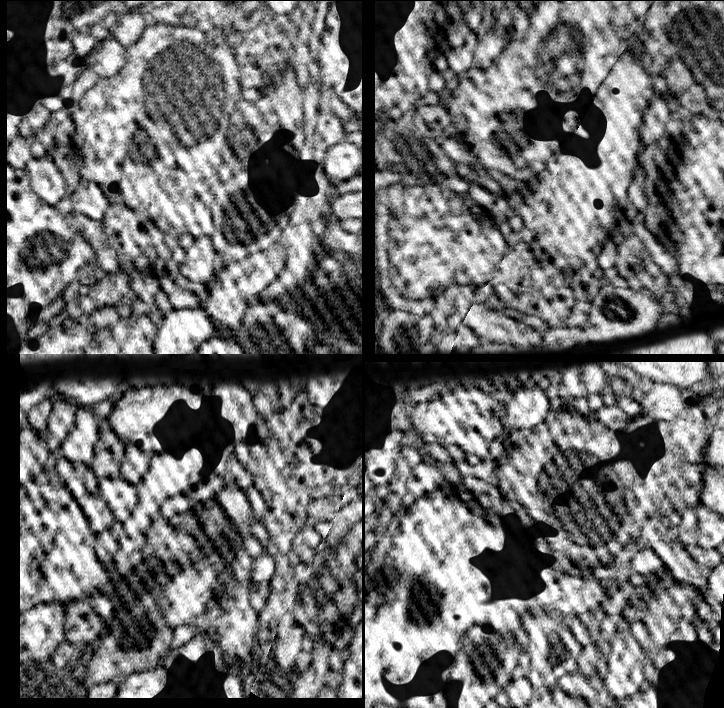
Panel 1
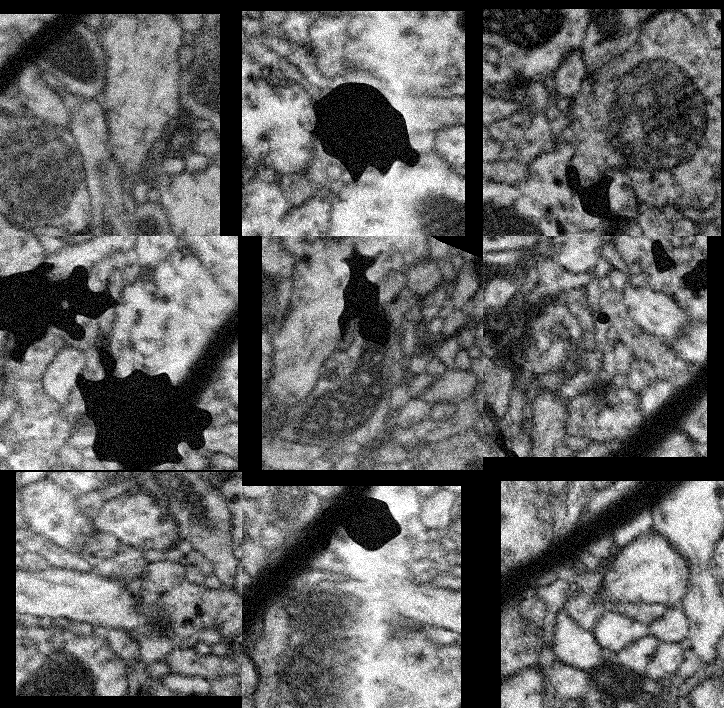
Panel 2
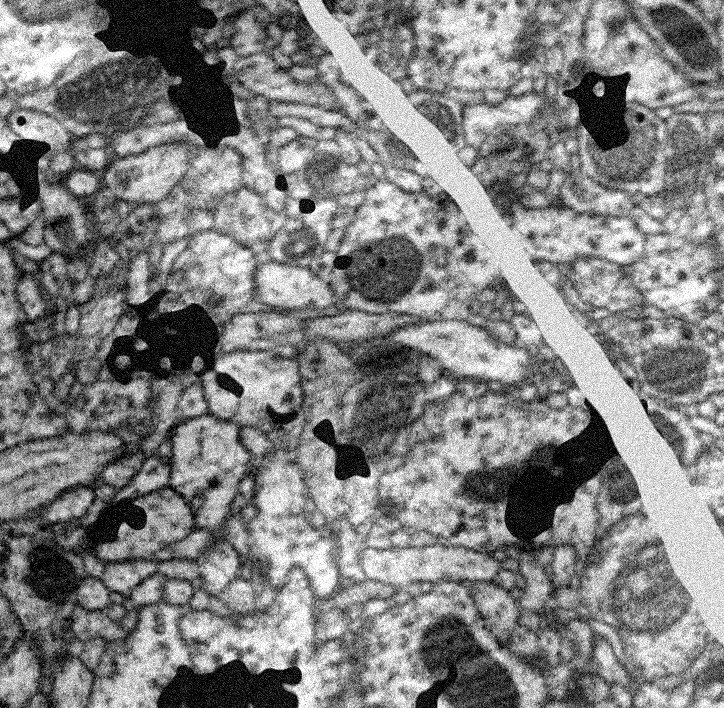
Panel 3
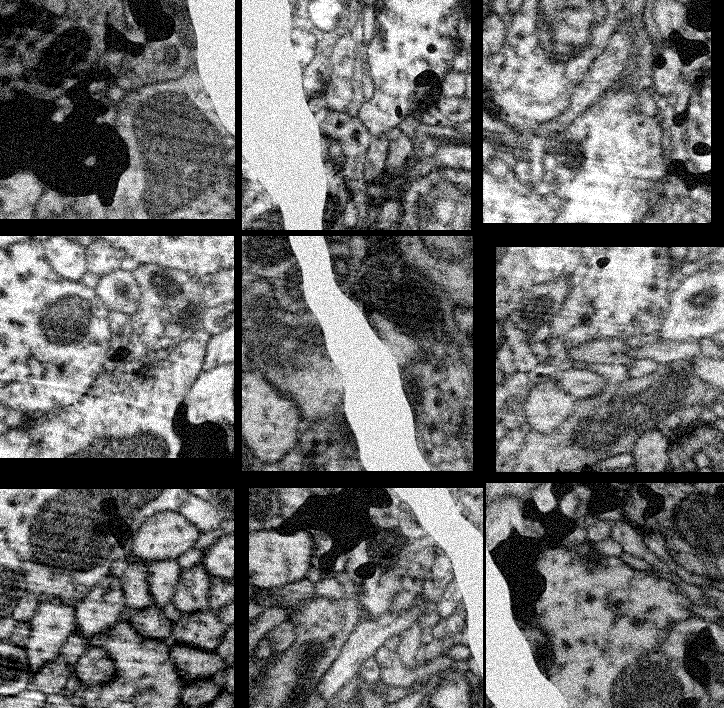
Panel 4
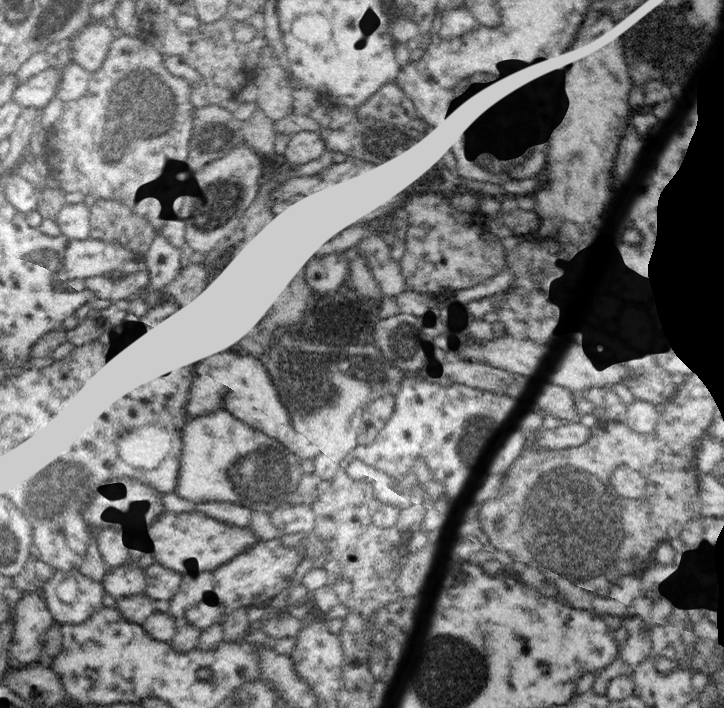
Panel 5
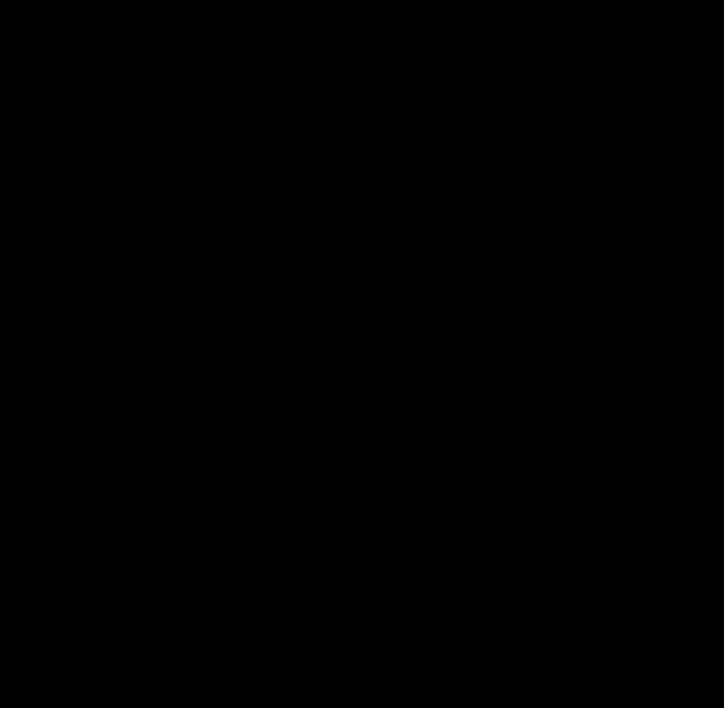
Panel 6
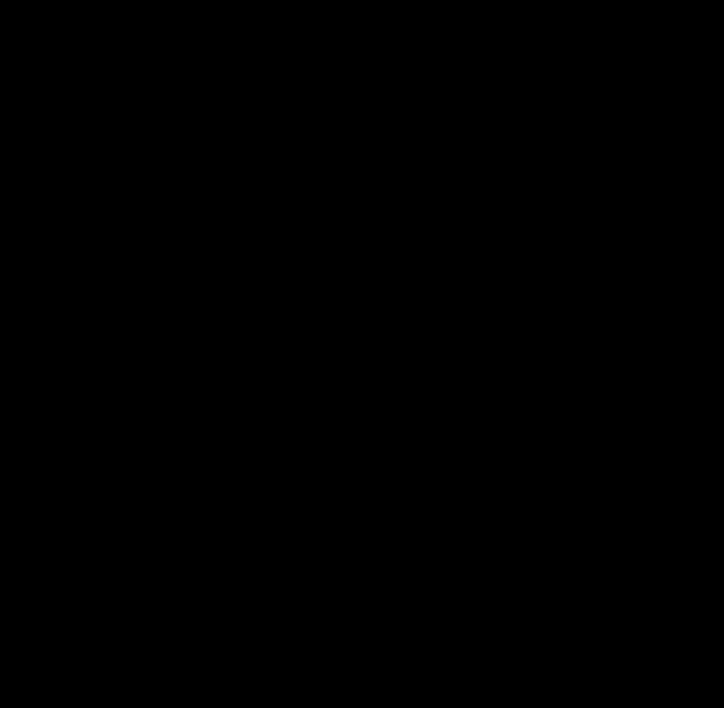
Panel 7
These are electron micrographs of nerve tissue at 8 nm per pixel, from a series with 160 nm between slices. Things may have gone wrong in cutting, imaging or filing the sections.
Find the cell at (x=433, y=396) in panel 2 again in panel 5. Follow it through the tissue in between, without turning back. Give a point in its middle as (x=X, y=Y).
(x=35, y=93)

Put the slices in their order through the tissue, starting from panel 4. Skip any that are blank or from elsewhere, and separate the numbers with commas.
4, 1, 5, 2, 3

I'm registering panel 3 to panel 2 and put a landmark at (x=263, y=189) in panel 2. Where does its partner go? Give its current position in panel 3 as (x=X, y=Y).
(x=289, y=611)

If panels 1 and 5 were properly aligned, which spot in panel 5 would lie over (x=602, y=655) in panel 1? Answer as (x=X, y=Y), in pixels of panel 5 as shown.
(x=648, y=694)

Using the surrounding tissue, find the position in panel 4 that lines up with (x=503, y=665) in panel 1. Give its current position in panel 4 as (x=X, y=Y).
(x=669, y=704)

